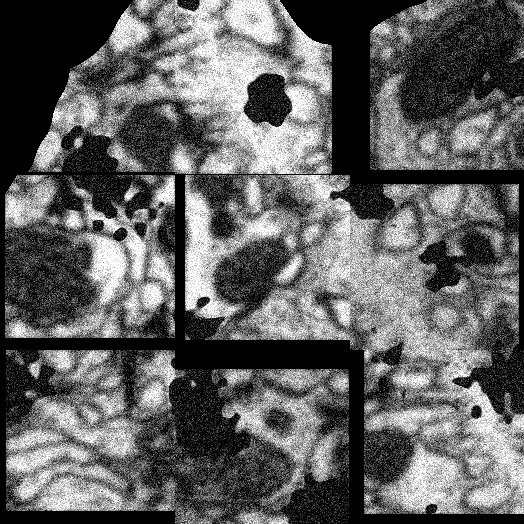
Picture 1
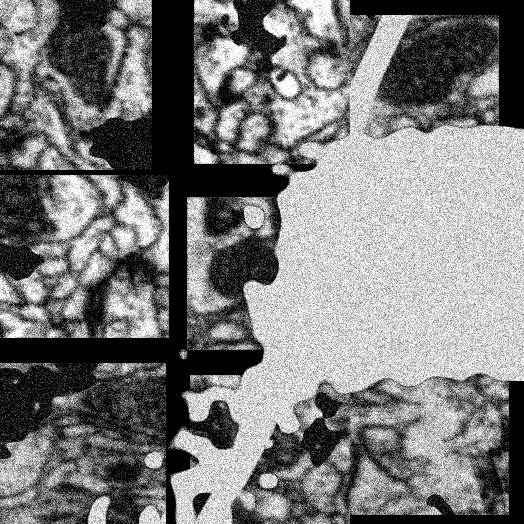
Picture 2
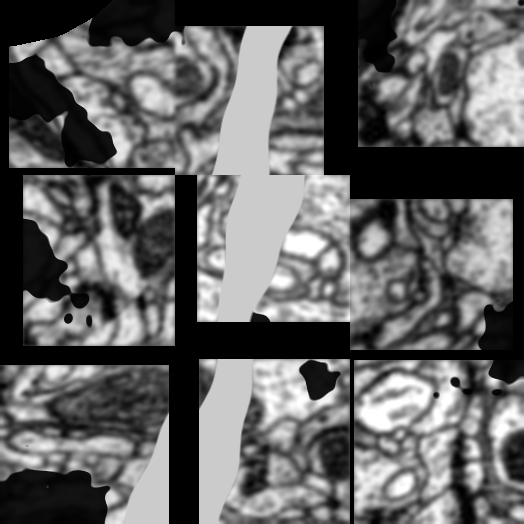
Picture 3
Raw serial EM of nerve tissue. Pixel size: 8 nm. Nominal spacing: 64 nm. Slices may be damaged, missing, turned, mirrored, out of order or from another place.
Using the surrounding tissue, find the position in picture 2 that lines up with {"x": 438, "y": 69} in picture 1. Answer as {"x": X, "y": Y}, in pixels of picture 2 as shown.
{"x": 408, "y": 64}

